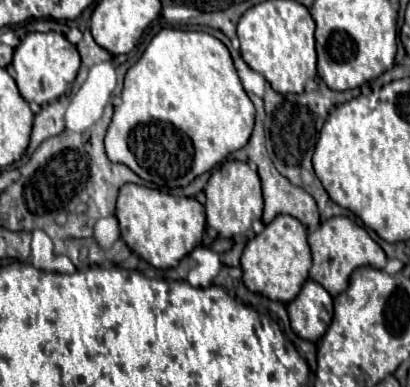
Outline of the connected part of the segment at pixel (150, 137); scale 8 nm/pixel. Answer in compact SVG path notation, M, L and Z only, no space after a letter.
M162 29L150 41L138 63L126 71L122 103L114 109L104 143L108 159L128 165L142 179L162 189L172 189L186 187L198 175L222 163L232 151L244 147L252 127L254 105L238 79L226 45L204 31Z

